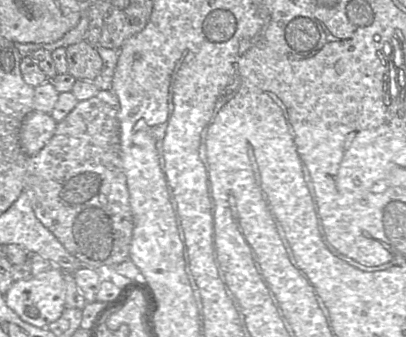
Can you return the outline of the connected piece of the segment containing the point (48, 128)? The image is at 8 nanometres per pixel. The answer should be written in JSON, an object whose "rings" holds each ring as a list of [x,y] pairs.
{"rings":[[[32,111],[20,129],[20,143],[27,156],[36,155],[51,139],[56,129],[54,118],[41,111]]]}

